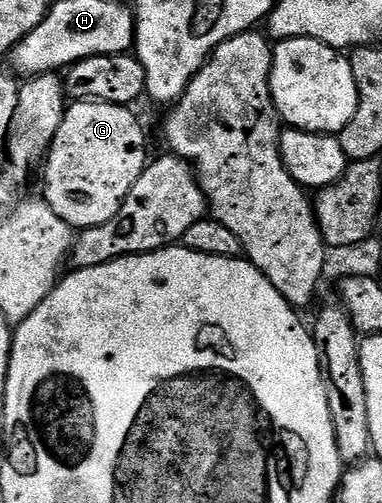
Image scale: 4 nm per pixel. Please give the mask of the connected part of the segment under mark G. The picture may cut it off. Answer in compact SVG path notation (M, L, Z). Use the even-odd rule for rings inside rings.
M74 101L67 106L66 116L52 141L44 160L46 167L46 204L75 229L99 227L116 217L122 202L128 197L132 185L144 173L148 162L146 156L146 131L142 123L133 115L129 106L120 103L100 103L97 101Z

